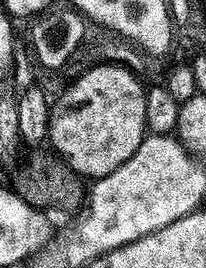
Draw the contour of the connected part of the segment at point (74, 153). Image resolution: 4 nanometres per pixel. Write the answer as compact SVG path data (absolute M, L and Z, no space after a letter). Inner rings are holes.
M95 65L78 77L72 78L59 90L57 101L51 102L48 117L47 140L52 141L51 148L81 178L95 179L110 175L143 143L148 124L146 123L146 85L141 78L125 69L123 65Z

